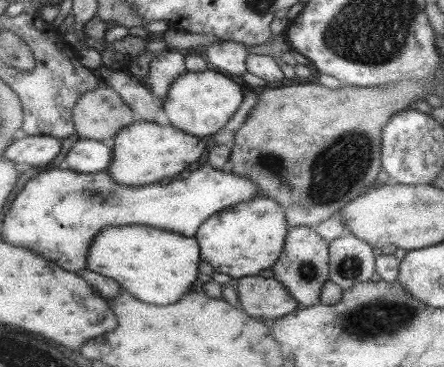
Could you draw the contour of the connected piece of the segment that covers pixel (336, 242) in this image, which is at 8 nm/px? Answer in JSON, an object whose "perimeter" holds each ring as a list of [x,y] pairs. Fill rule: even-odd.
{"perimeter":[[[347,233],[331,240],[328,244],[328,280],[335,282],[340,288],[347,289],[358,282],[366,282],[374,274],[374,252],[367,242],[356,238],[352,233]]]}

